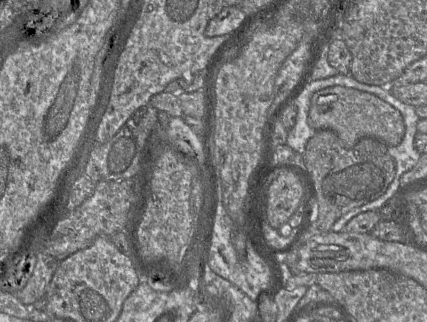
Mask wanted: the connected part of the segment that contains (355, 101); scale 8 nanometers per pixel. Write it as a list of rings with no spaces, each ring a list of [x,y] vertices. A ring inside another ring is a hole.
[[[343,86],[327,87],[312,95],[308,123],[314,130],[334,131],[346,148],[368,137],[397,146],[405,135],[405,123],[396,108],[371,93]]]

